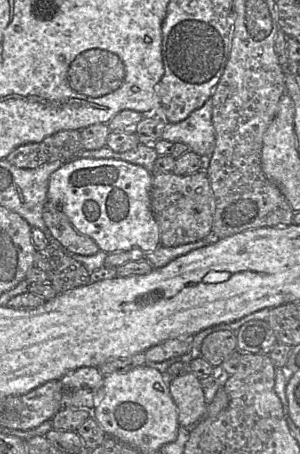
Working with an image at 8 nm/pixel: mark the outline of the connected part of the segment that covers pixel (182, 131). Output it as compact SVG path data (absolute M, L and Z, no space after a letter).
M212 101L194 110L186 119L178 123L166 124L161 139L173 143L181 142L201 158L201 170L207 171L210 157L215 148L216 135L212 123Z

